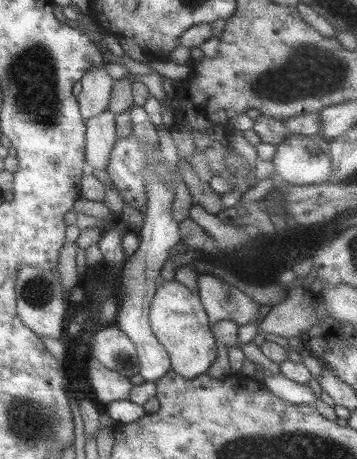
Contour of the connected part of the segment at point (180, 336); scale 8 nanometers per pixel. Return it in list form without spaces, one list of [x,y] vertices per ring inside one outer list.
[[[176,280],[163,281],[154,293],[149,312],[149,326],[170,361],[170,369],[183,379],[192,379],[207,372],[217,356],[215,340],[207,326],[208,316],[197,293]]]

